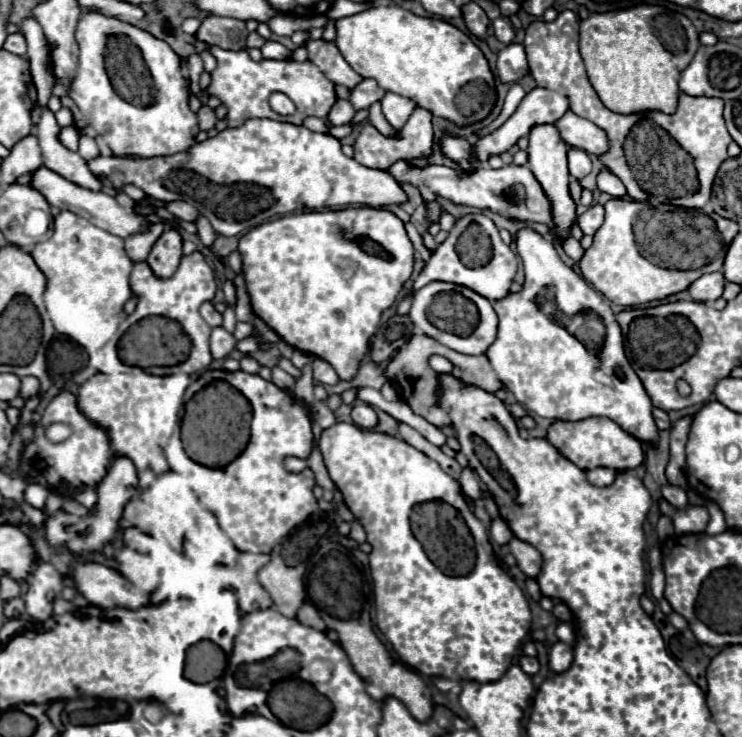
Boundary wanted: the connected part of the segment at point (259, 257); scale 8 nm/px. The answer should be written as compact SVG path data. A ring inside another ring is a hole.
M375 208L299 212L263 222L239 240L239 254L243 260L243 278L253 312L293 348L327 360L341 380L351 380L355 376L381 314L395 304L403 284L411 278L415 264L415 250L407 236L405 224L393 212ZM357 236L379 242L383 250L395 254L395 258L391 258L391 262L383 262L381 258L363 252L355 244Z

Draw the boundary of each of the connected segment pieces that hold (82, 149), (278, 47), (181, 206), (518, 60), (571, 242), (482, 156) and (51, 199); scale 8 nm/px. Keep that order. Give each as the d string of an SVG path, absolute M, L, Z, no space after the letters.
M81 136L79 140L79 150L77 150L85 160L93 160L99 156L99 148L95 144L93 138L87 138L87 136Z
M273 42L273 46L265 46L263 48L263 56L265 58L273 58L273 60L287 60L291 56L291 52L283 44Z
M165 202L165 208L173 214L173 216L177 216L177 218L181 218L181 220L185 220L185 222L193 222L195 218L197 218L197 210L191 206L191 204L187 204L187 202Z
M509 44L499 52L497 58L499 78L503 82L519 82L523 76L529 74L527 52L521 44Z
M571 236L571 238L567 238L567 242L563 242L563 250L565 250L565 254L573 260L573 262L579 262L581 258L583 258L583 254L585 254L585 250L581 248L581 244Z
M535 88L535 90L531 90L531 92L523 98L523 102L519 104L517 112L515 112L503 126L499 126L495 132L491 132L491 134L479 138L479 140L473 144L473 158L475 158L475 162L487 162L487 160L489 160L491 156L495 156L495 154L501 156L501 154L507 152L513 144L517 144L519 138L527 136L527 134L531 132L531 128L535 128L535 126L539 126L539 124L553 124L553 122L557 122L567 110L569 110L569 102L567 102L567 98L565 98L563 94L553 92L553 90L547 90L547 88Z
M43 166L39 170L35 170L31 186L35 186L47 198L47 202L51 206L57 206L59 210L69 210L69 212L73 212L73 214L89 220L91 224L95 224L95 226L99 226L99 228L103 228L103 230L119 236L119 238L127 238L127 236L135 234L135 230L143 230L145 218L141 214L137 214L137 212L129 212L129 210L121 208L115 202L113 196L81 188L81 186L77 186L73 182L67 182L65 178L61 178L59 174L55 174L55 172L51 172L51 170L43 168Z

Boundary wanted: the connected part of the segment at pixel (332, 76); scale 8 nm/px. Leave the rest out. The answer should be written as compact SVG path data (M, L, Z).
M325 40L309 42L309 44L305 44L305 48L309 52L309 60L315 62L331 82L335 82L339 86L345 86L347 90L353 90L363 80L345 62L345 58L341 56L335 42L325 42Z

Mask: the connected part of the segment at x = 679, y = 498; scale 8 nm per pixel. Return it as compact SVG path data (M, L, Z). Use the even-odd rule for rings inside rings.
M665 484L661 488L661 494L667 502L671 502L673 506L679 506L679 508L685 508L689 504L689 498L687 498L687 490L683 486L673 486L673 484Z

